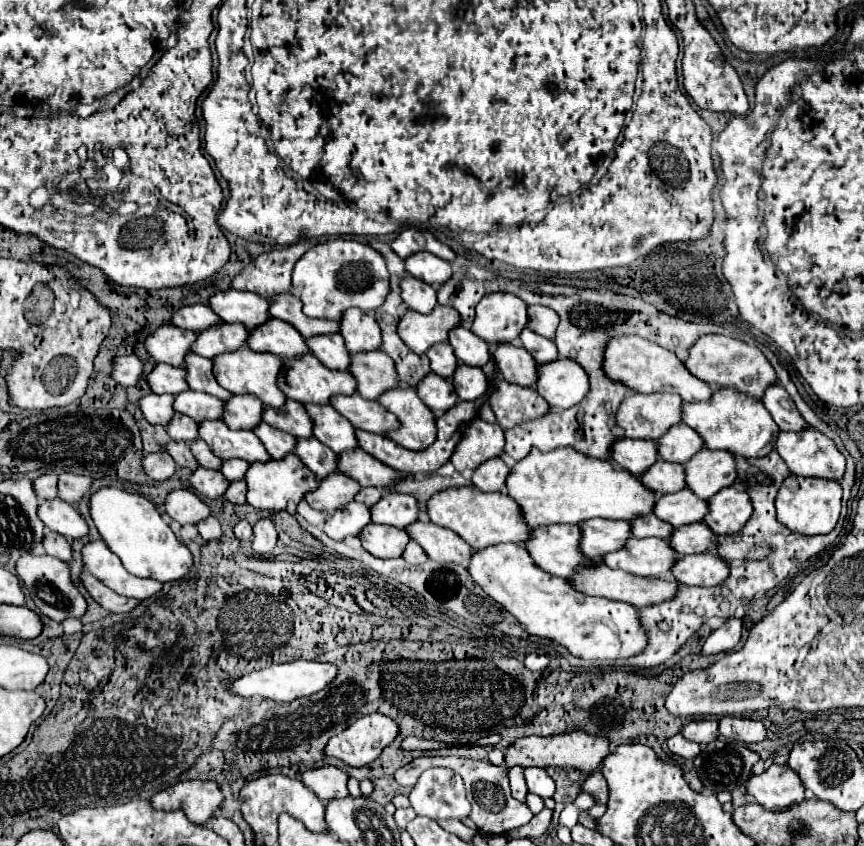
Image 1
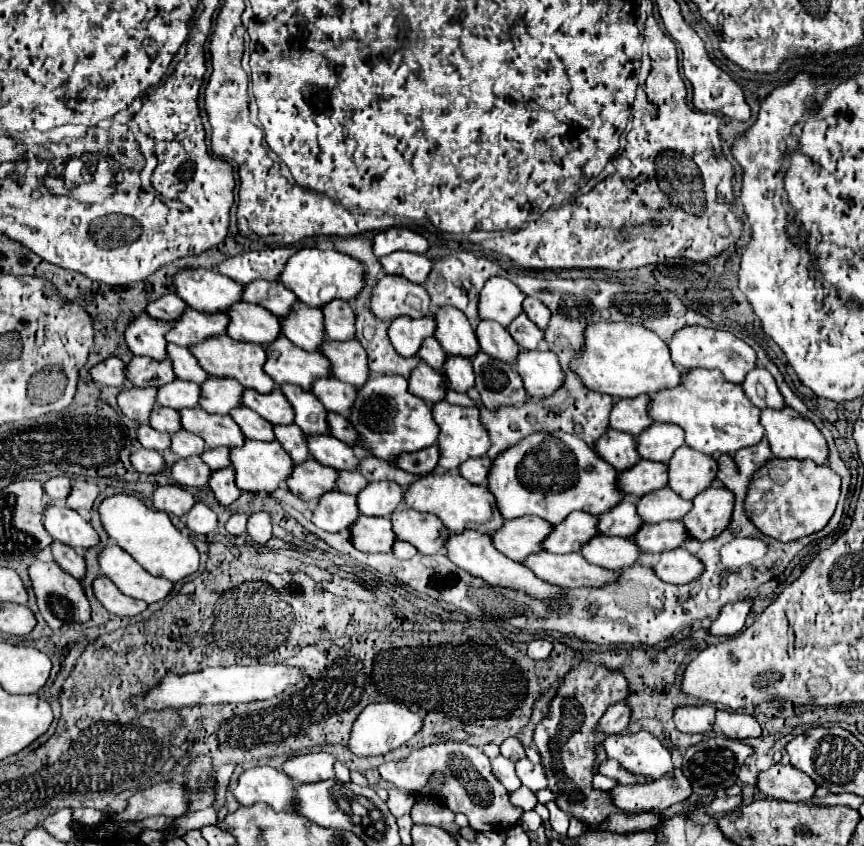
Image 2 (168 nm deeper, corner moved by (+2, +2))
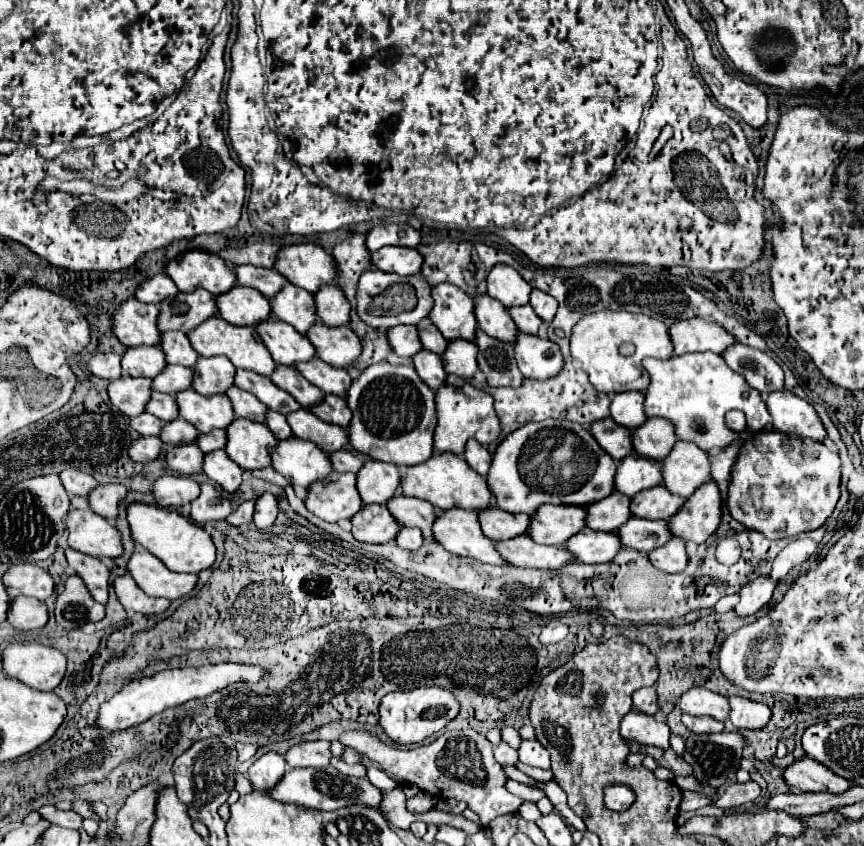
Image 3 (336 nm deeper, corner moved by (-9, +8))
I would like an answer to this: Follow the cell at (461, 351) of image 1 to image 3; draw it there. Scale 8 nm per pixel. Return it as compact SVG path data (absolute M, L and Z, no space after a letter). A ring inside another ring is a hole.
M447 282L433 286L431 296L435 300L429 320L439 328L445 340L465 338L475 340L477 320L473 316L473 300Z

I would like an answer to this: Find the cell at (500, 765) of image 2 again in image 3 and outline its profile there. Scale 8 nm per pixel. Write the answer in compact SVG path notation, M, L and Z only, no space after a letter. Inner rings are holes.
M499 742L497 746L493 746L493 750L495 750L495 758L499 764L515 764L517 762L517 750L511 748L509 744Z

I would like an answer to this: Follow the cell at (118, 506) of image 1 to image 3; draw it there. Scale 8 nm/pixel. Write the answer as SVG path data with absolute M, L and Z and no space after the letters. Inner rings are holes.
M131 504L127 508L127 520L131 526L133 540L141 544L145 550L155 554L169 570L175 572L187 572L187 574L199 574L201 570L213 566L215 562L215 544L211 540L211 534L187 520L177 510L161 508L161 506L147 506L147 504Z

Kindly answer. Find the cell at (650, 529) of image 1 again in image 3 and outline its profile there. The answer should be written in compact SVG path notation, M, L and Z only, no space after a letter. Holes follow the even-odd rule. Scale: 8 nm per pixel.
M611 492L611 496L605 496L603 500L587 506L587 526L591 530L615 532L631 518L629 504L631 498L623 496L621 492Z

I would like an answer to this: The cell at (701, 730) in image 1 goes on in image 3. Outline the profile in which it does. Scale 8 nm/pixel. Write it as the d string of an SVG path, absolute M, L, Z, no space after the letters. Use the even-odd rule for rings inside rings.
M691 688L687 690L681 700L679 706L683 712L693 714L693 716L713 716L715 720L727 720L729 718L729 700L717 692L711 692L707 688Z

